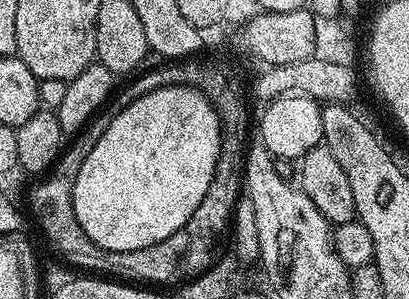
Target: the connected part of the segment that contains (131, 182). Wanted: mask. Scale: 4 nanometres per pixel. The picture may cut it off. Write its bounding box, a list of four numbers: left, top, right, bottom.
[73,86,221,252]

